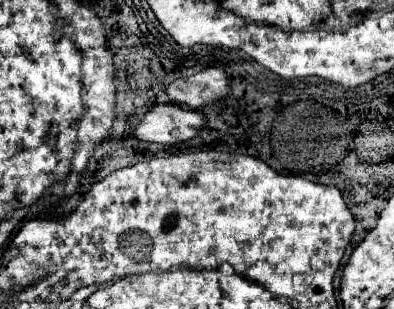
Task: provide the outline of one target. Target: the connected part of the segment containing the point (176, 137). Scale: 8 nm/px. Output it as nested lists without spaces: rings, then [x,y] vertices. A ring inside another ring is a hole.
[[[157,104],[135,124],[133,138],[143,142],[177,144],[191,140],[203,126],[205,118],[197,110],[183,110],[177,104]]]

